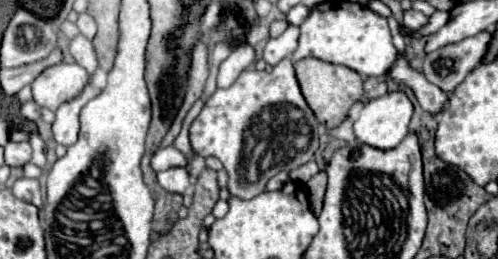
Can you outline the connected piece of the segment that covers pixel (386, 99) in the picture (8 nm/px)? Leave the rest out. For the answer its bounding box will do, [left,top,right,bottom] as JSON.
[354,90,414,148]

